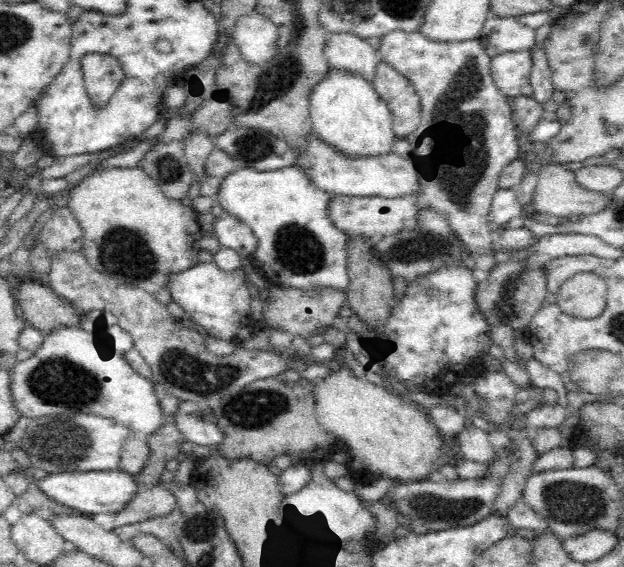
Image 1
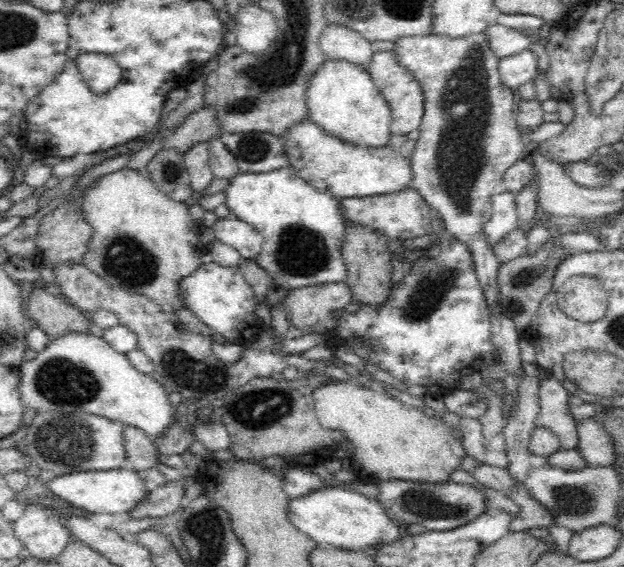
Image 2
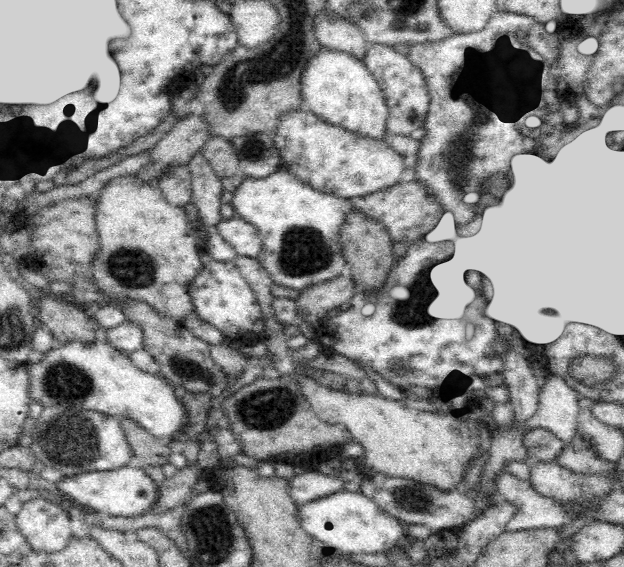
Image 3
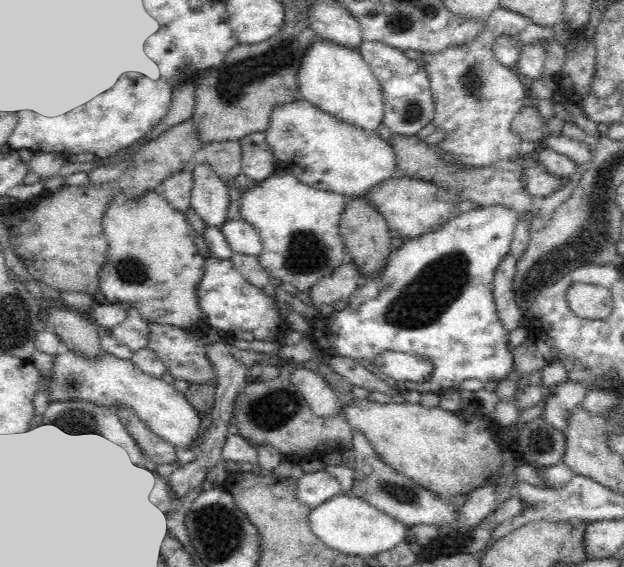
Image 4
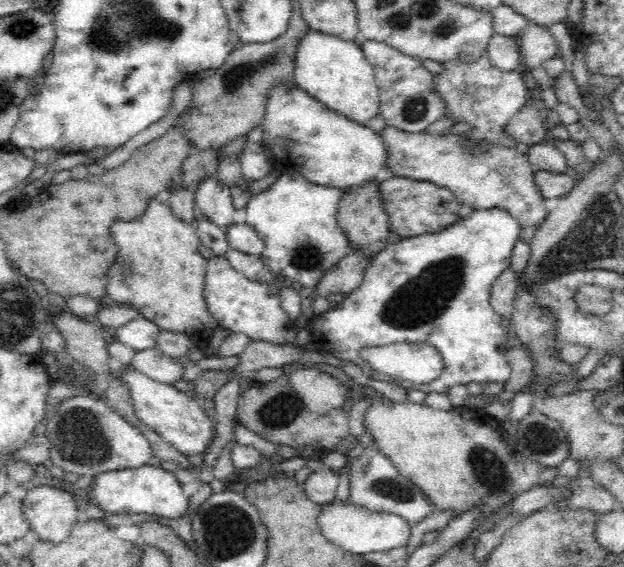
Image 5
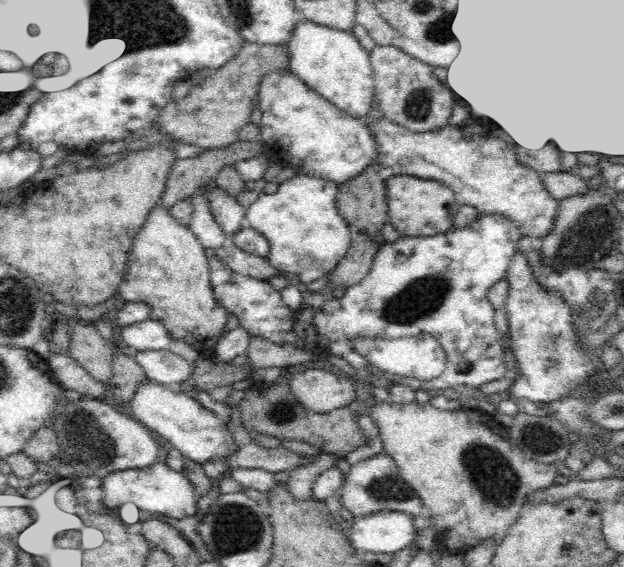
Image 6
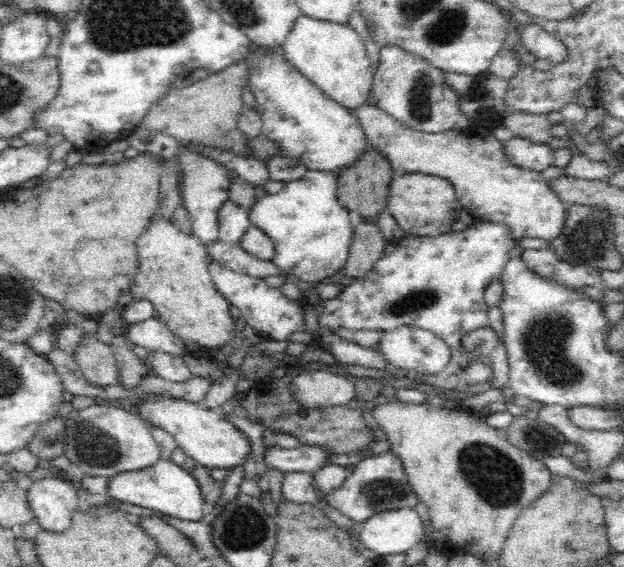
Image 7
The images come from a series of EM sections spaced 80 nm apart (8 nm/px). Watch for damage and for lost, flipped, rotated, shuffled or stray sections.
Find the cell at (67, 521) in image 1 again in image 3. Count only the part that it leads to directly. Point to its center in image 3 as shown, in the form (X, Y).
(142, 561)

